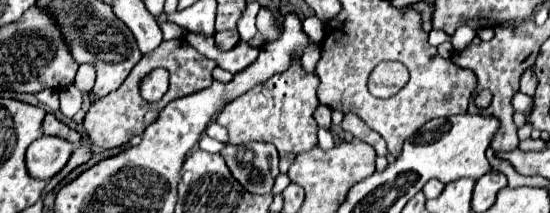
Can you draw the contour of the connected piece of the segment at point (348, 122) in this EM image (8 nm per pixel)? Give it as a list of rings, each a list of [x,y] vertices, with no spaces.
[[[344,114],[342,130],[354,134],[354,138],[360,138],[360,140],[372,144],[378,156],[388,156],[388,150],[386,150],[386,142],[384,142],[384,138],[382,138],[378,132],[374,132],[372,128],[368,128],[368,126],[366,126],[356,114]]]

